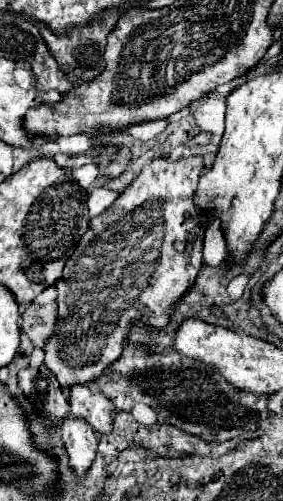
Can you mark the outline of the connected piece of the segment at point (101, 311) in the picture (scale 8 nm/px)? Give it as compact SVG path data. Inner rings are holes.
M199 156L179 158L177 162L153 160L113 206L89 222L75 252L67 258L63 276L57 280L57 324L43 348L45 366L55 376L45 366L19 372L21 394L49 418L51 426L59 426L69 414L67 392L61 388L97 378L97 372L75 372L73 368L101 362L101 370L105 370L115 358L119 360L129 328L137 320L147 328L163 330L175 304L195 282L203 266L203 216L193 204L201 170L203 160ZM181 236L187 236L189 246L185 252L175 252L173 242Z

